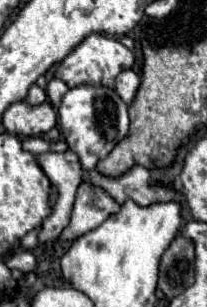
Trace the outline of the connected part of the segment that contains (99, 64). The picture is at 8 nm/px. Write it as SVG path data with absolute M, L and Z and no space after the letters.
M91 33L91 35L87 35L87 37L57 65L55 77L63 79L69 87L75 87L75 85L81 85L81 83L107 85L107 87L111 87L113 81L115 81L115 77L117 77L123 69L131 69L133 61L135 61L133 53L131 53L123 43L119 43L119 41L113 39L113 37L101 35L101 33Z

